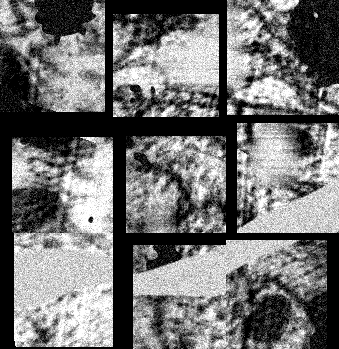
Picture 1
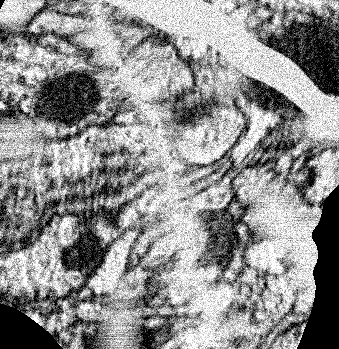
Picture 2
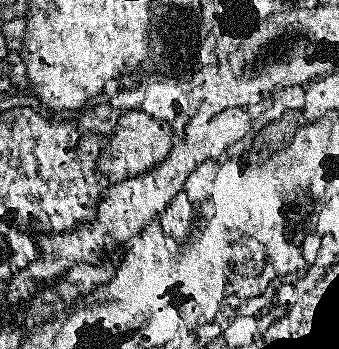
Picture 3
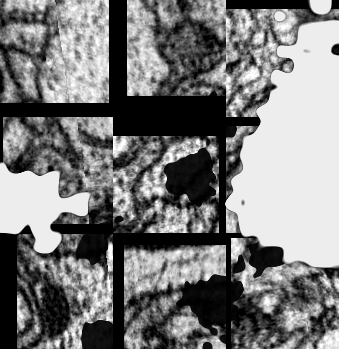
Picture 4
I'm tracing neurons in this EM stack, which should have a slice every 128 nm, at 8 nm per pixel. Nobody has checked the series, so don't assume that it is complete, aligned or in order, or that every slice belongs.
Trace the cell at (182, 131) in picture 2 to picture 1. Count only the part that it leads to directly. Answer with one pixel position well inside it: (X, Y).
(100, 94)

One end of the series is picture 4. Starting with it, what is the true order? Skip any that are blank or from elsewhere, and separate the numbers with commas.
4, 3, 1, 2

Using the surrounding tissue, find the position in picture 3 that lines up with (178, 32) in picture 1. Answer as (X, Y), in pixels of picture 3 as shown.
(269, 225)

